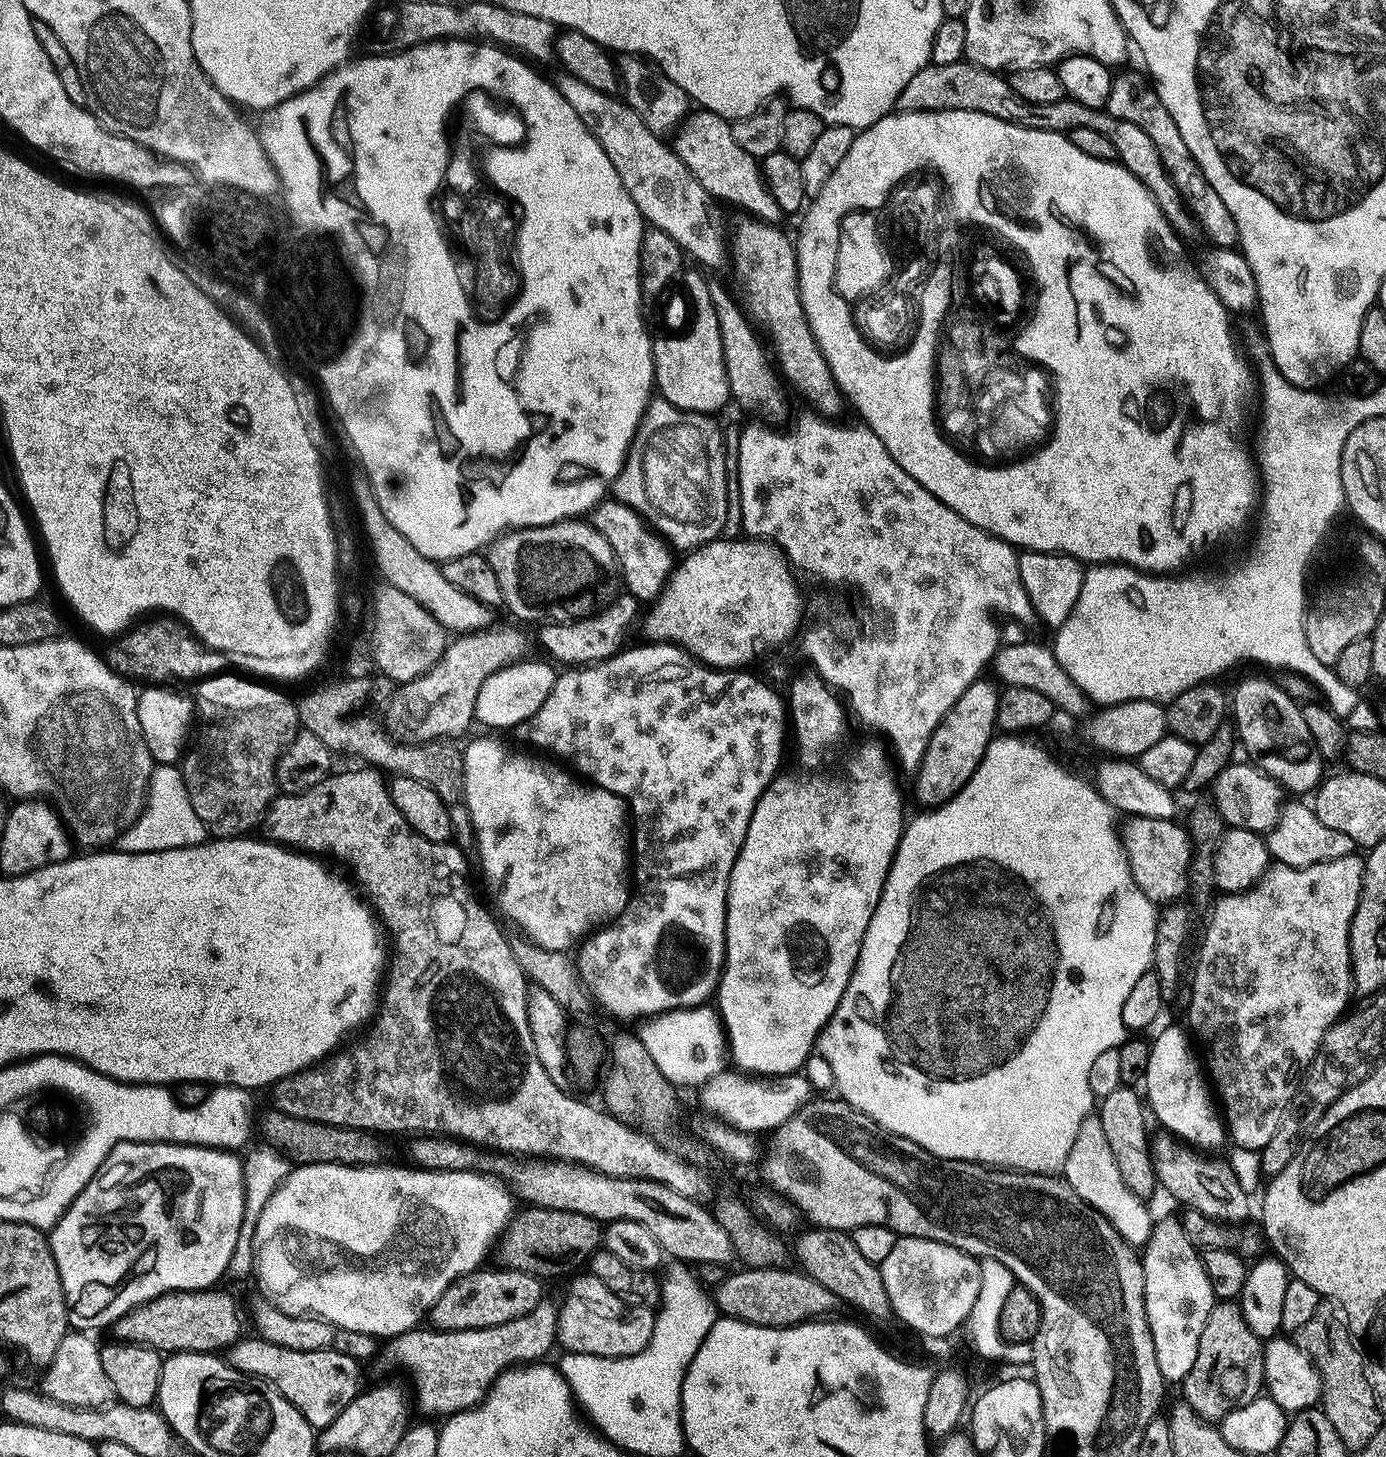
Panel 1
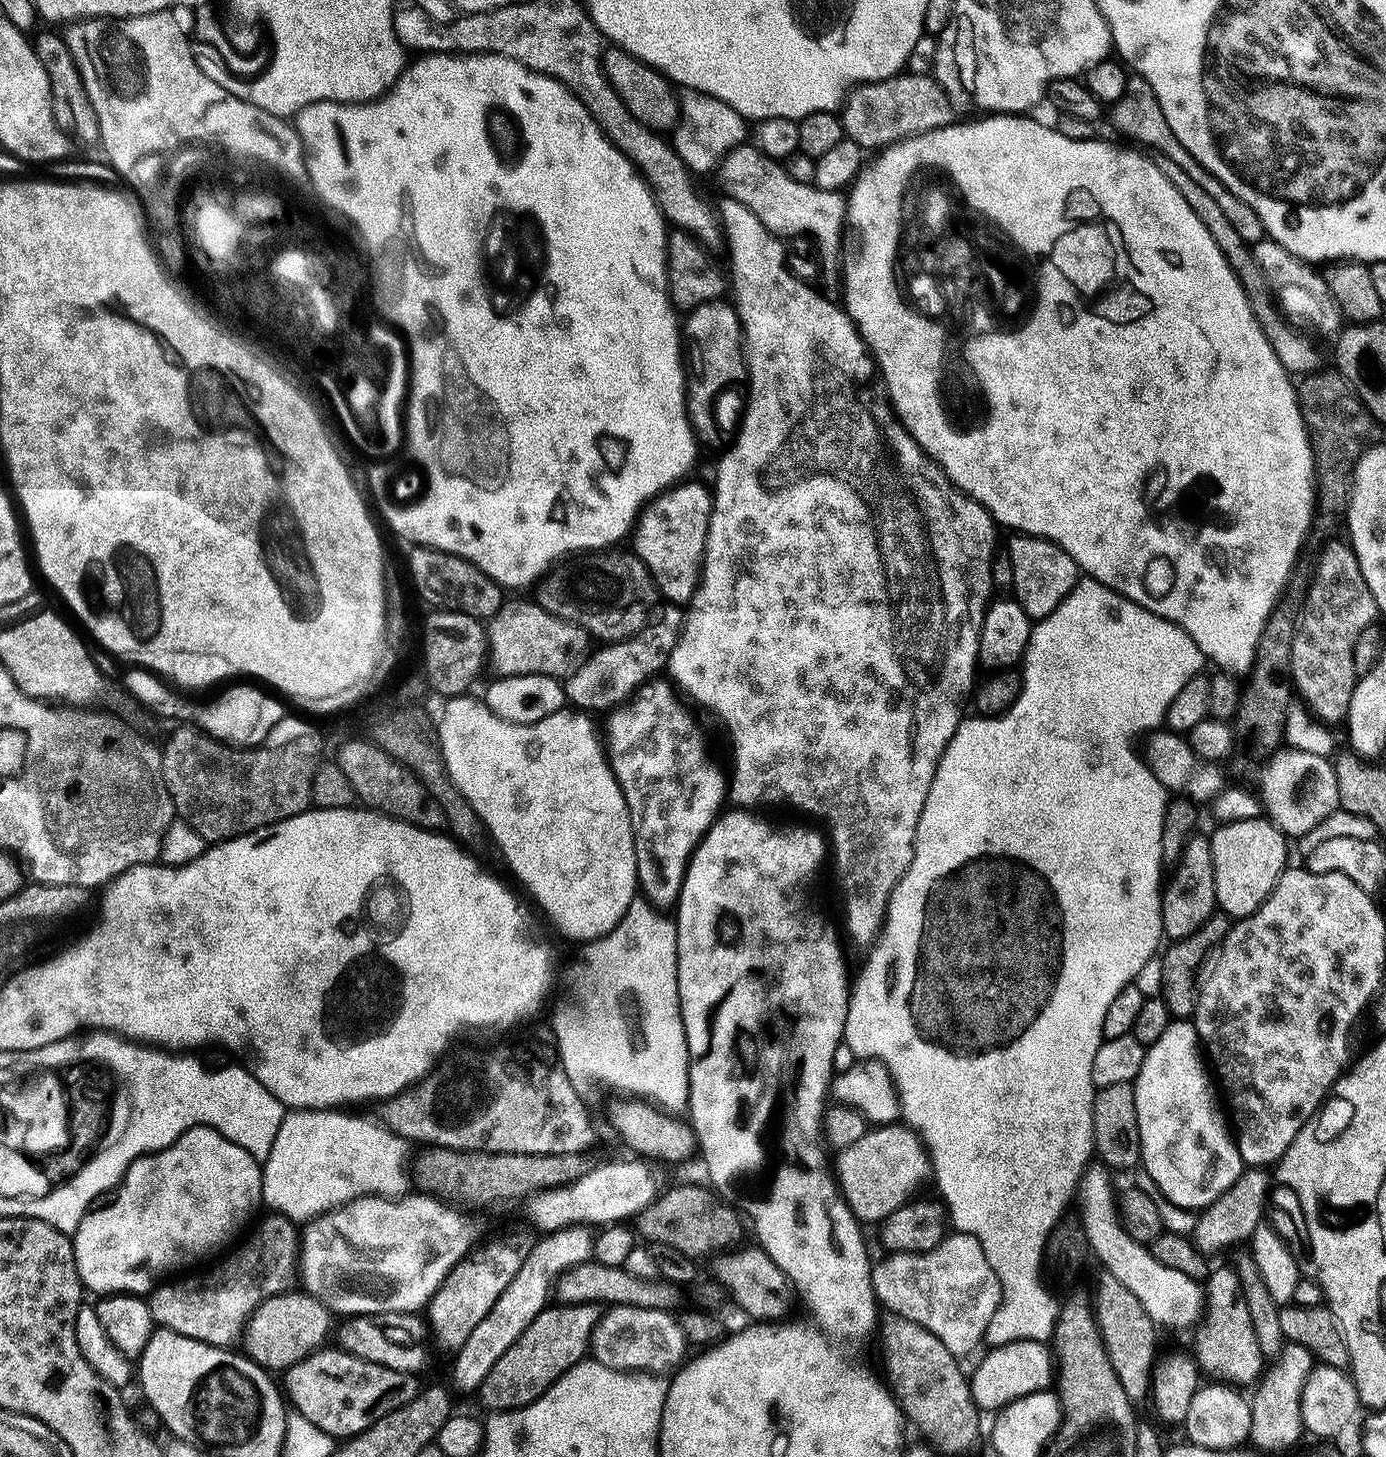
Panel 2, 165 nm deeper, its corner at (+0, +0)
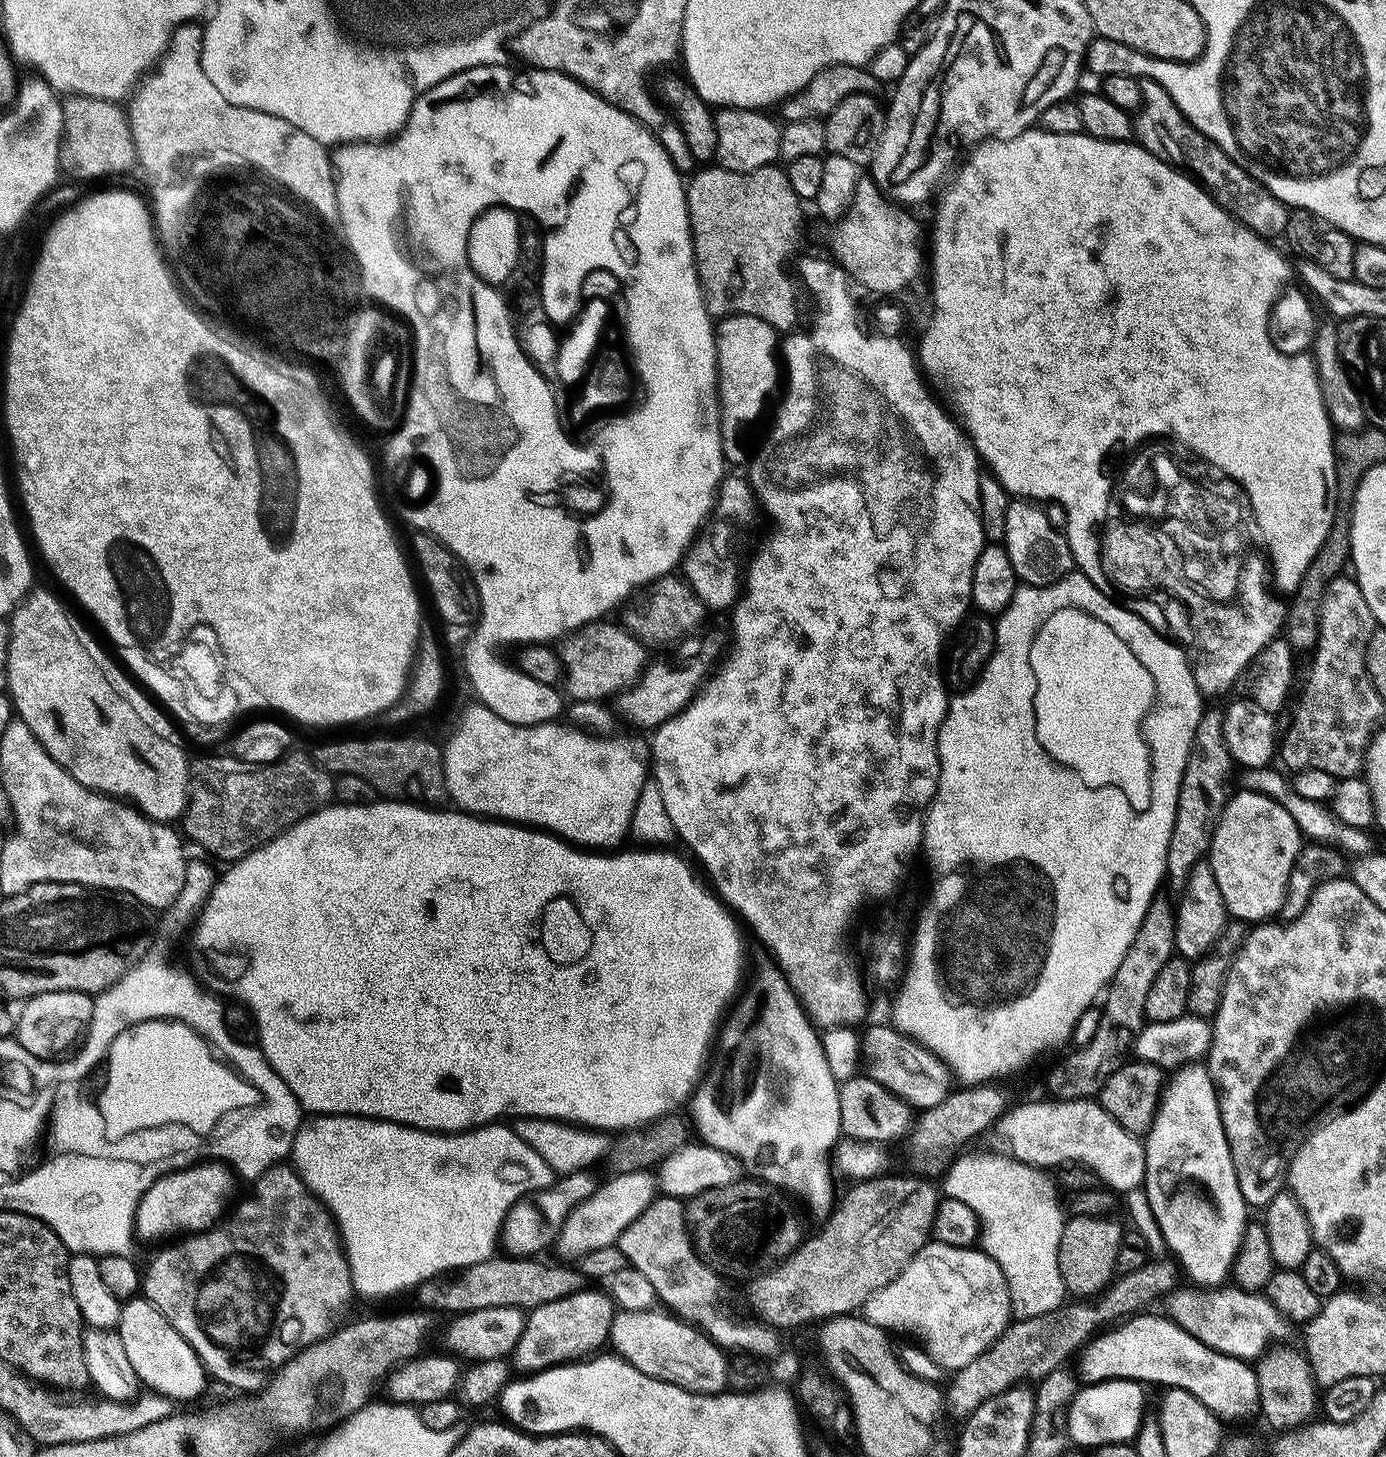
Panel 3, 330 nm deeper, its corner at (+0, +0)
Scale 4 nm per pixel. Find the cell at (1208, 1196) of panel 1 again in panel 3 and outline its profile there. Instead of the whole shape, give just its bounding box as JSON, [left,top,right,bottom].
[1255,1346,1322,1433]

